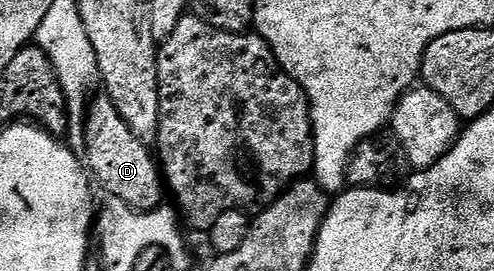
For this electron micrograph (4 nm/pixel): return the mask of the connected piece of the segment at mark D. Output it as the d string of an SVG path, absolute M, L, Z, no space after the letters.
M107 94L98 96L89 103L86 119L82 125L84 148L88 151L88 160L86 156L87 167L90 169L95 183L97 185L100 183L109 192L107 194L109 197L119 200L121 204L127 204L130 208L135 208L137 213L151 213L153 210L159 209L162 204L162 201L160 201L160 188L162 192L161 169L158 167L149 145L143 144L137 138L134 130L126 122L126 118L122 118L122 114L118 112L118 106L114 104L111 97Z

